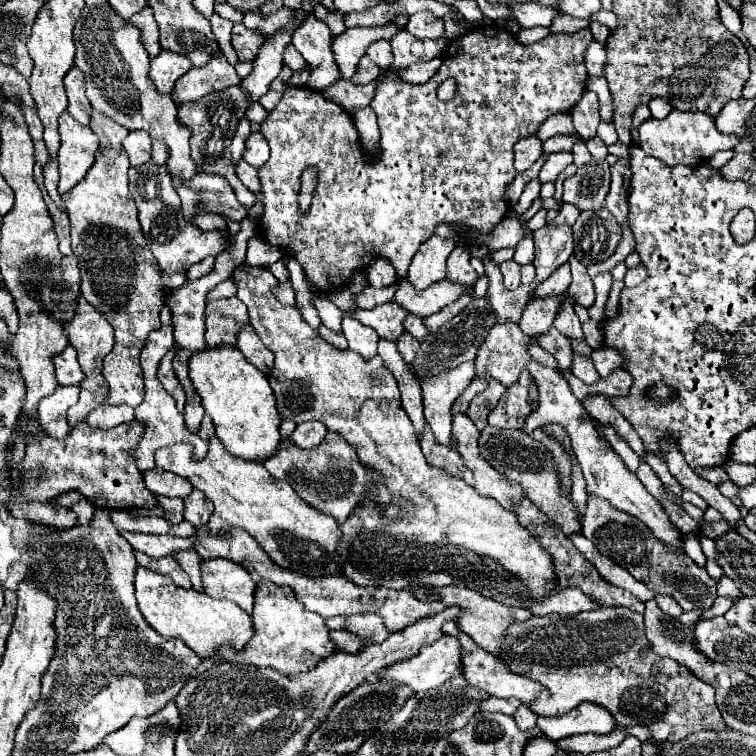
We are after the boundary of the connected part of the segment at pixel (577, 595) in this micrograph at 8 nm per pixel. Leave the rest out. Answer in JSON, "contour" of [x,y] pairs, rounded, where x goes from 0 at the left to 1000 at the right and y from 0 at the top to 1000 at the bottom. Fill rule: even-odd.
{"contour":[[[745,778],[739,786],[724,788],[716,796],[708,796],[700,802],[700,807],[708,815],[724,815],[724,812],[766,812],[771,807],[790,804],[769,780],[763,778]]]}

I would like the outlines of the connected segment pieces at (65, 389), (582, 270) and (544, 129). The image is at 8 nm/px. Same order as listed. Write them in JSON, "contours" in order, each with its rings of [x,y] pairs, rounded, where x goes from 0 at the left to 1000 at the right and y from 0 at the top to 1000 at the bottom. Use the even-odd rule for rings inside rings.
{"contours":[[[[78,511],[73,521],[60,524],[52,537],[52,558],[60,563],[60,574],[67,579],[86,579],[94,569],[89,561],[89,540],[104,526],[104,511]]],[[[758,339],[753,341],[753,349],[755,349],[755,357],[758,357],[758,373],[753,378],[753,389],[761,394],[763,402],[769,402],[774,407],[784,405],[787,384],[784,384],[784,373],[776,362],[776,354],[766,344],[761,344]]],[[[731,153],[731,156],[724,156],[718,164],[716,164],[716,169],[713,169],[713,175],[710,175],[710,180],[721,188],[724,183],[729,183],[729,180],[763,180],[763,175],[758,172],[758,161],[755,161],[755,156],[753,153]]]]}

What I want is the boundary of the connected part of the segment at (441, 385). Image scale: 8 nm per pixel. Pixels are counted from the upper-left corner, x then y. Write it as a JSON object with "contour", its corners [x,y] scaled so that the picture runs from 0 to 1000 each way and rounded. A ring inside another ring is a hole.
{"contour":[[[626,479],[610,481],[602,489],[581,495],[578,500],[565,500],[557,505],[560,513],[560,540],[562,556],[570,563],[578,582],[589,590],[602,590],[597,577],[597,534],[626,503]]]}

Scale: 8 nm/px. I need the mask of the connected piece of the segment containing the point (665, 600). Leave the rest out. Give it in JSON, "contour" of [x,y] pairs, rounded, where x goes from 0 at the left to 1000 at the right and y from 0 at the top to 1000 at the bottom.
{"contour":[[[866,788],[866,796],[872,799],[872,804],[874,804],[880,812],[885,812],[885,815],[890,815],[890,817],[896,817],[896,815],[903,812],[901,802],[898,802],[896,796],[890,796],[890,791],[885,791],[885,788]]]}

